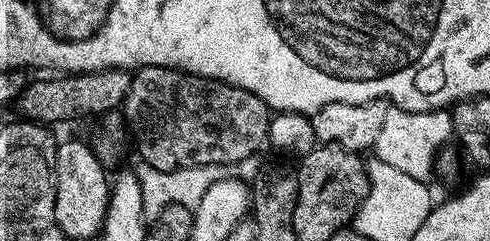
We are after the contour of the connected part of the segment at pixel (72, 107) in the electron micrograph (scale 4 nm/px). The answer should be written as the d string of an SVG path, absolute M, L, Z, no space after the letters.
M110 68L104 72L81 72L74 78L55 78L59 80L34 80L28 83L27 88L22 92L17 101L20 117L28 121L44 126L52 126L58 120L67 120L70 116L75 116L80 112L83 116L101 117L104 113L114 112L122 109L123 99L129 94L132 73L126 68Z

